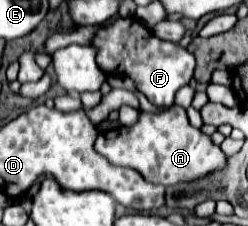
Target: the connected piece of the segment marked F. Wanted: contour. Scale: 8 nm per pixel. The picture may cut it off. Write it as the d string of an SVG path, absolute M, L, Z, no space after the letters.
M118 18L110 26L100 28L90 46L94 46L96 62L104 74L120 74L128 76L136 82L136 90L142 92L154 106L170 108L174 104L176 92L190 84L194 78L196 58L192 52L174 42L164 42L152 34L148 26L144 26L138 18Z

